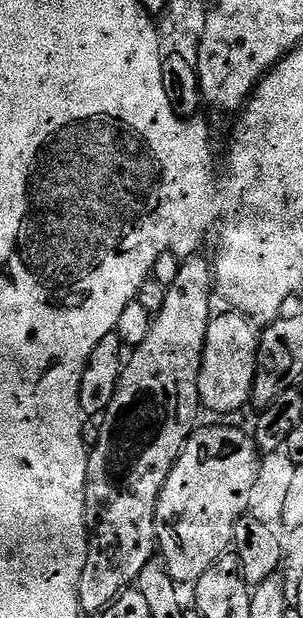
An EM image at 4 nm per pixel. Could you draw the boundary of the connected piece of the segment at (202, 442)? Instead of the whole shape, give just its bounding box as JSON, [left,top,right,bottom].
[155,426,261,586]

